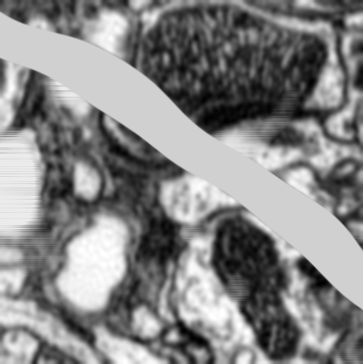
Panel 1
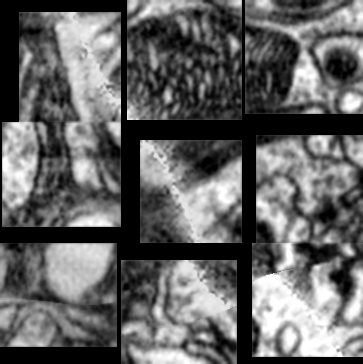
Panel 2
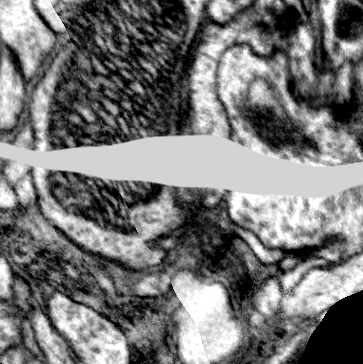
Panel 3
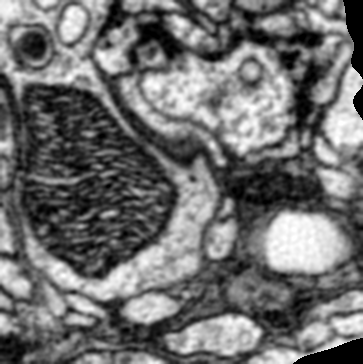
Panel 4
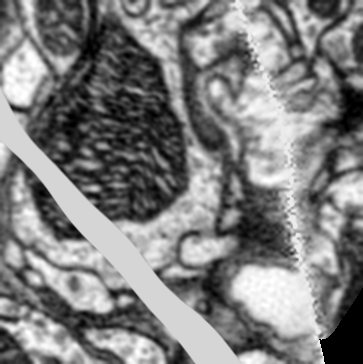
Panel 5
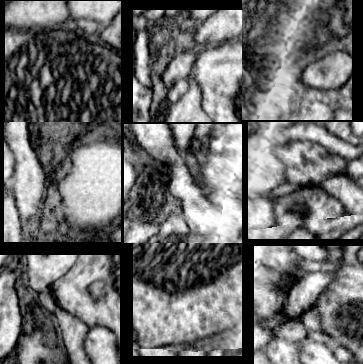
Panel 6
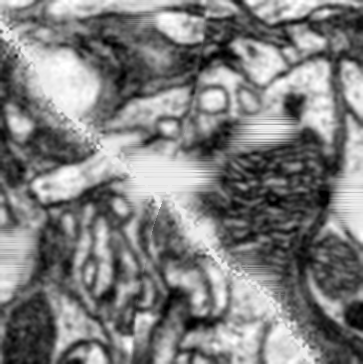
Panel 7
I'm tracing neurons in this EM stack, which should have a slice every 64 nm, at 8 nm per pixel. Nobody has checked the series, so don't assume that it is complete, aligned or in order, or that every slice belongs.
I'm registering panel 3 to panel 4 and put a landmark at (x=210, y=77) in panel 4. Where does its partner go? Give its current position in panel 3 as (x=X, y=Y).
(x=276, y=107)

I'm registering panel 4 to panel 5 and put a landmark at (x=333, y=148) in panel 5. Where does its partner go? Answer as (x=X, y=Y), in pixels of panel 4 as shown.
(x=295, y=106)

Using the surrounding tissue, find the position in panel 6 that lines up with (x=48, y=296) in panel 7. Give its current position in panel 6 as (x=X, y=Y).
(x=316, y=305)

